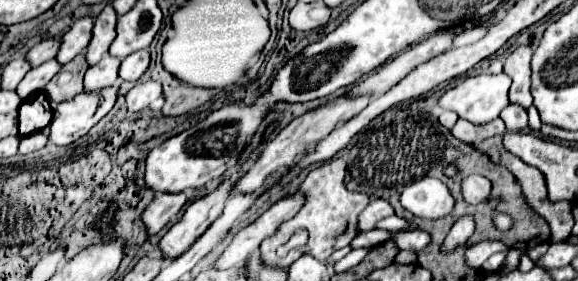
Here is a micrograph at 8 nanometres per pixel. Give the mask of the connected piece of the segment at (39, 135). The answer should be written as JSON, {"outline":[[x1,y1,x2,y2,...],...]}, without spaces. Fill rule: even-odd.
{"outline":[[35,132,31,136,23,136,21,142,19,142,19,154,29,154,29,152,35,152,35,150,41,150,47,142,47,134,45,132],[23,138,29,138,27,142,23,142]]}

